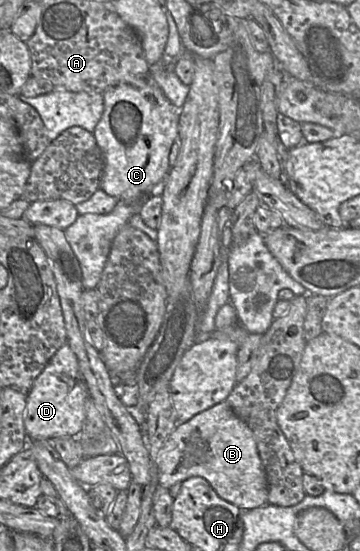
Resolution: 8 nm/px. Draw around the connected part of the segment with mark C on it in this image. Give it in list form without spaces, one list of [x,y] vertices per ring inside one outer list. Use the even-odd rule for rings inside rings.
[[[149,71],[149,83],[144,87],[135,87],[129,84],[120,84],[114,87],[107,89],[104,92],[104,112],[103,115],[96,125],[94,131],[92,132],[96,143],[103,155],[104,167],[100,179],[99,189],[103,190],[110,196],[116,197],[119,201],[123,202],[134,202],[141,200],[145,196],[149,195],[159,195],[163,188],[163,183],[165,177],[169,171],[169,154],[171,147],[175,140],[178,138],[178,125],[180,118],[181,107],[174,105],[163,93],[161,88],[153,82],[150,77]]]

